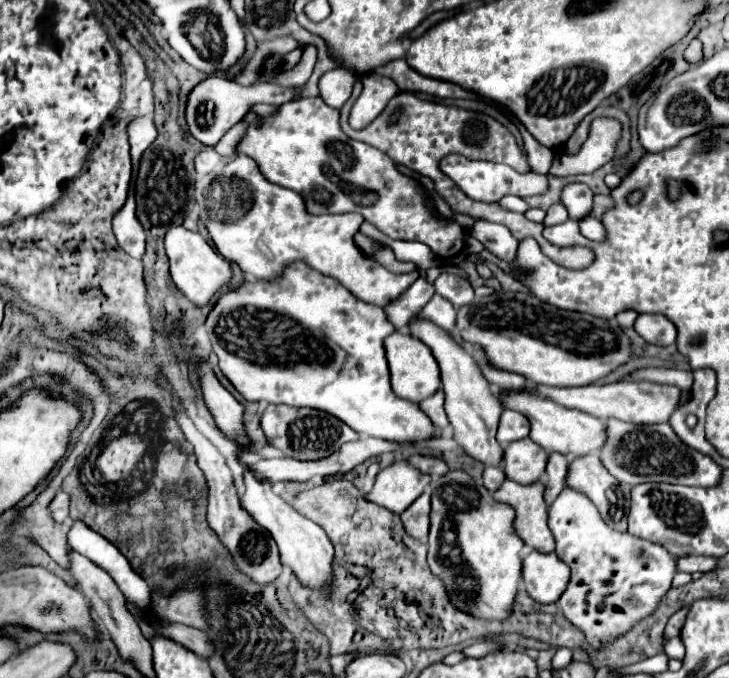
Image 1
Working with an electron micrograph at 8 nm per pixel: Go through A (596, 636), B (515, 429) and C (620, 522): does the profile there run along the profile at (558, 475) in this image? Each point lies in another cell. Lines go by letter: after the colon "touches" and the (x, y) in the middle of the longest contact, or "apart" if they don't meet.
A: touches (556, 497)
B: apart
C: touches (567, 474)

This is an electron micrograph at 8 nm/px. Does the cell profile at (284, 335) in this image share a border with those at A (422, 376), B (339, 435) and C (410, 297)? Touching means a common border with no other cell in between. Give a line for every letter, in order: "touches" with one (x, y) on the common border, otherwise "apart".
A: touches (389, 374)
B: touches (314, 408)
C: touches (388, 318)

